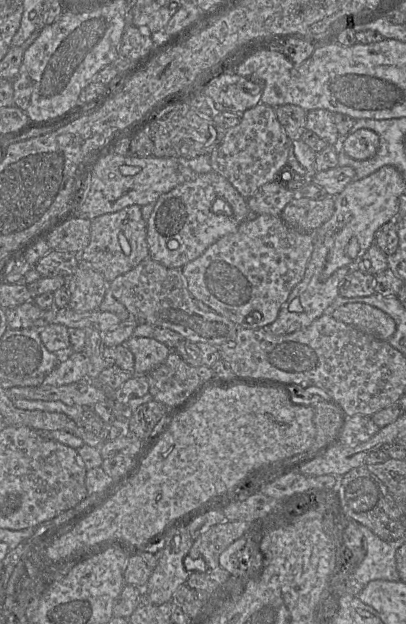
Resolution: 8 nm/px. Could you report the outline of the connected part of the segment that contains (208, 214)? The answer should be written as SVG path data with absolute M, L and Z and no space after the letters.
M215 171L180 183L161 195L147 222L149 256L168 268L182 268L201 256L220 238L234 233L247 220L250 210L237 189Z

